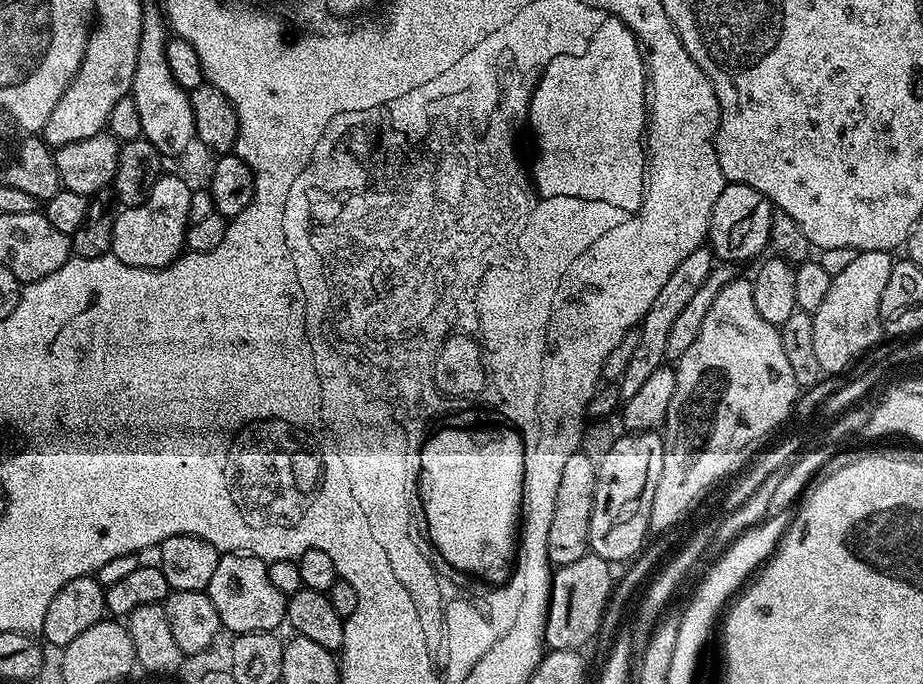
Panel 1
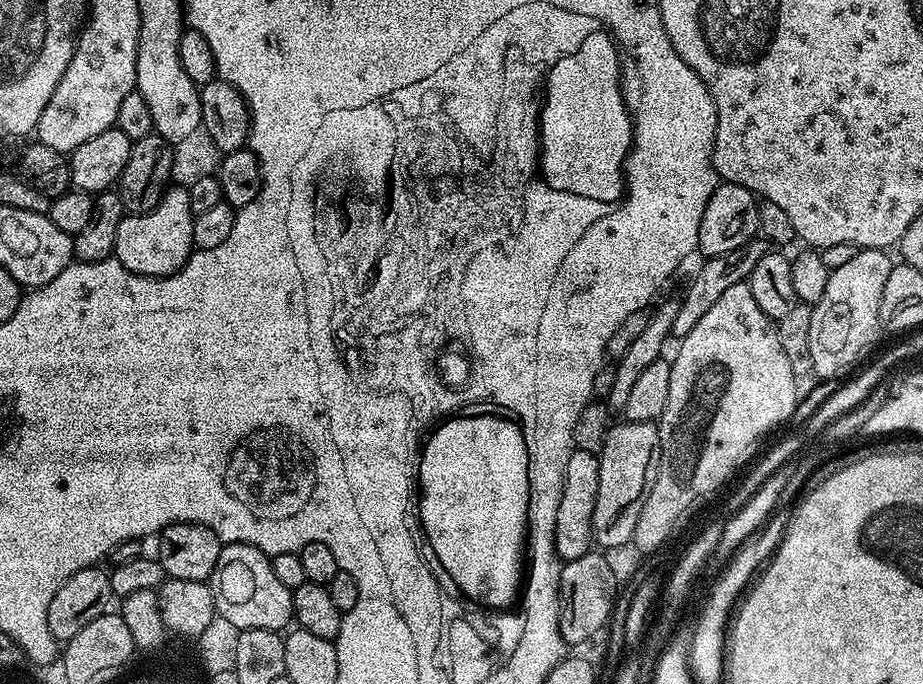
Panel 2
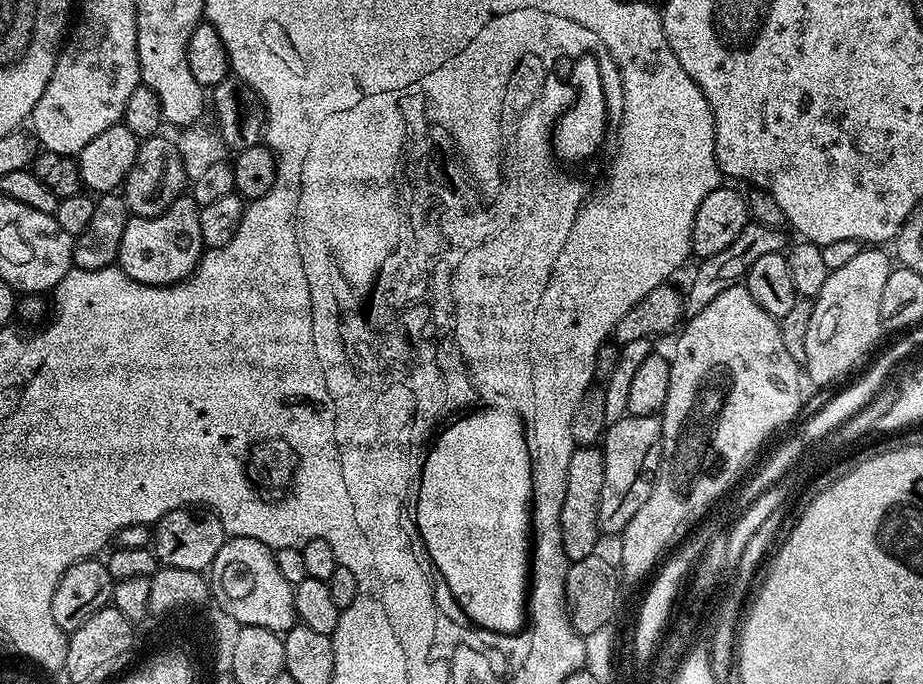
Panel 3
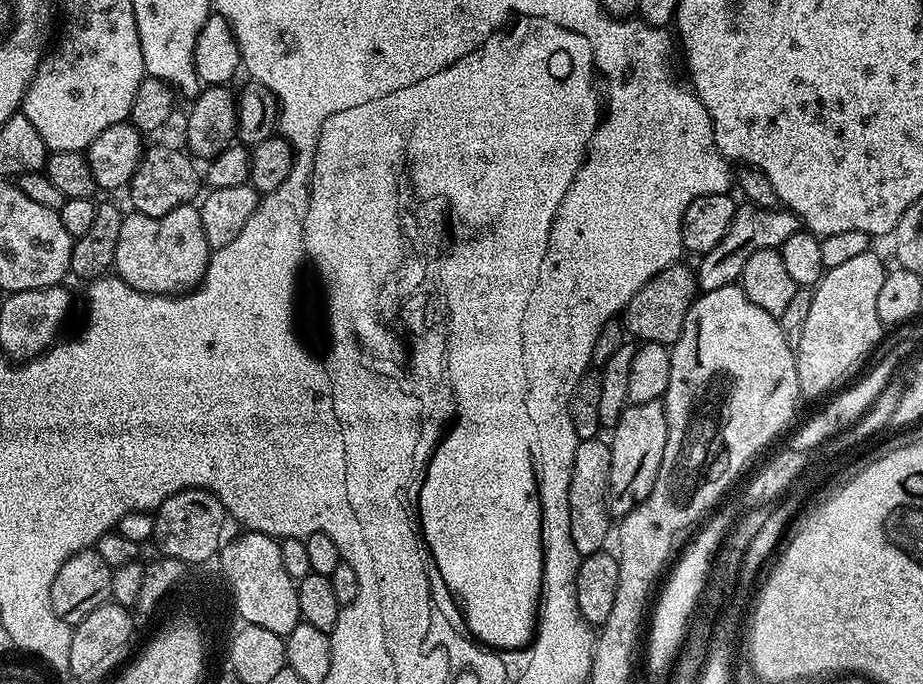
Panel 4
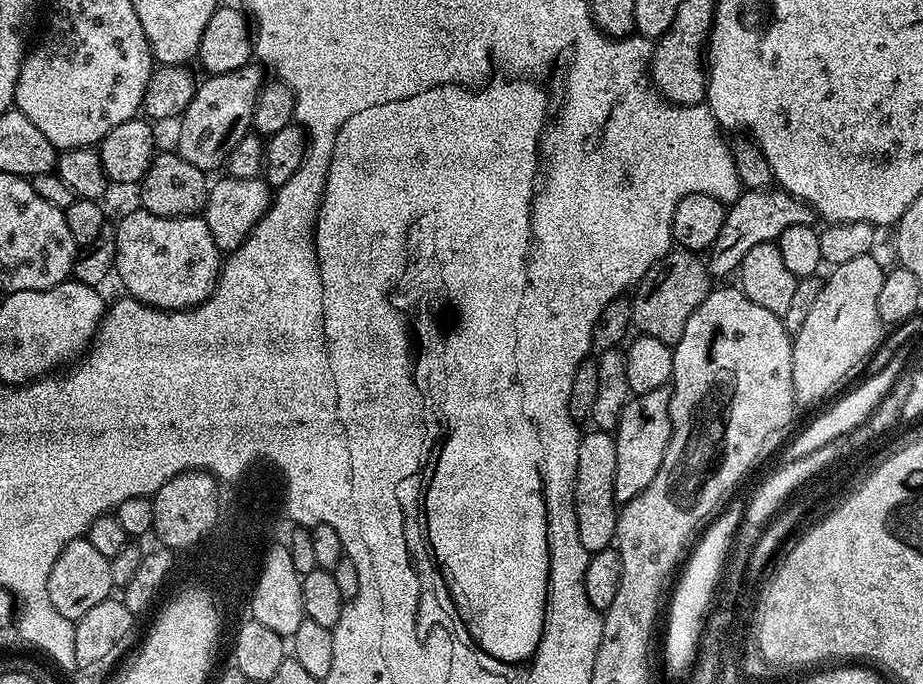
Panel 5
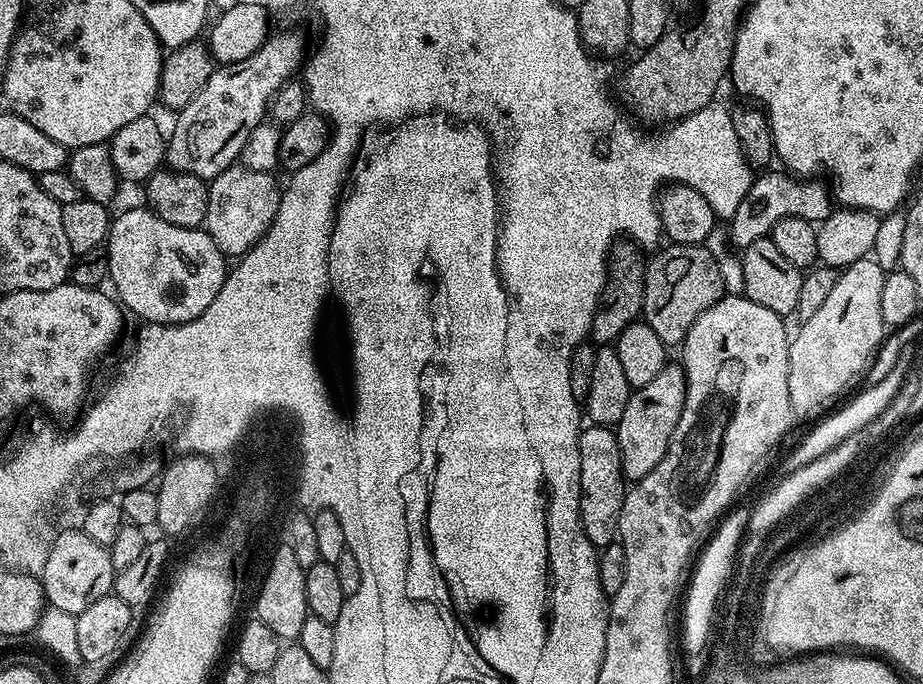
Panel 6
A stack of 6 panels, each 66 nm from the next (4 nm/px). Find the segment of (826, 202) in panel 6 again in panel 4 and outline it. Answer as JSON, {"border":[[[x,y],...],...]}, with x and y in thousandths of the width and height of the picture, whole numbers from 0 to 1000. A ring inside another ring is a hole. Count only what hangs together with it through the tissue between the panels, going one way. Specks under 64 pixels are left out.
{"border":[[[818,301],[798,303],[795,325],[791,325],[791,336],[787,336],[787,348],[774,360],[774,365],[762,370],[757,376],[758,392],[753,393],[754,412],[758,427],[778,424],[778,418],[787,418],[801,411],[804,401],[804,389],[821,365],[845,364],[856,348],[856,342],[868,338],[867,320],[848,301],[840,304],[821,304]]]}

